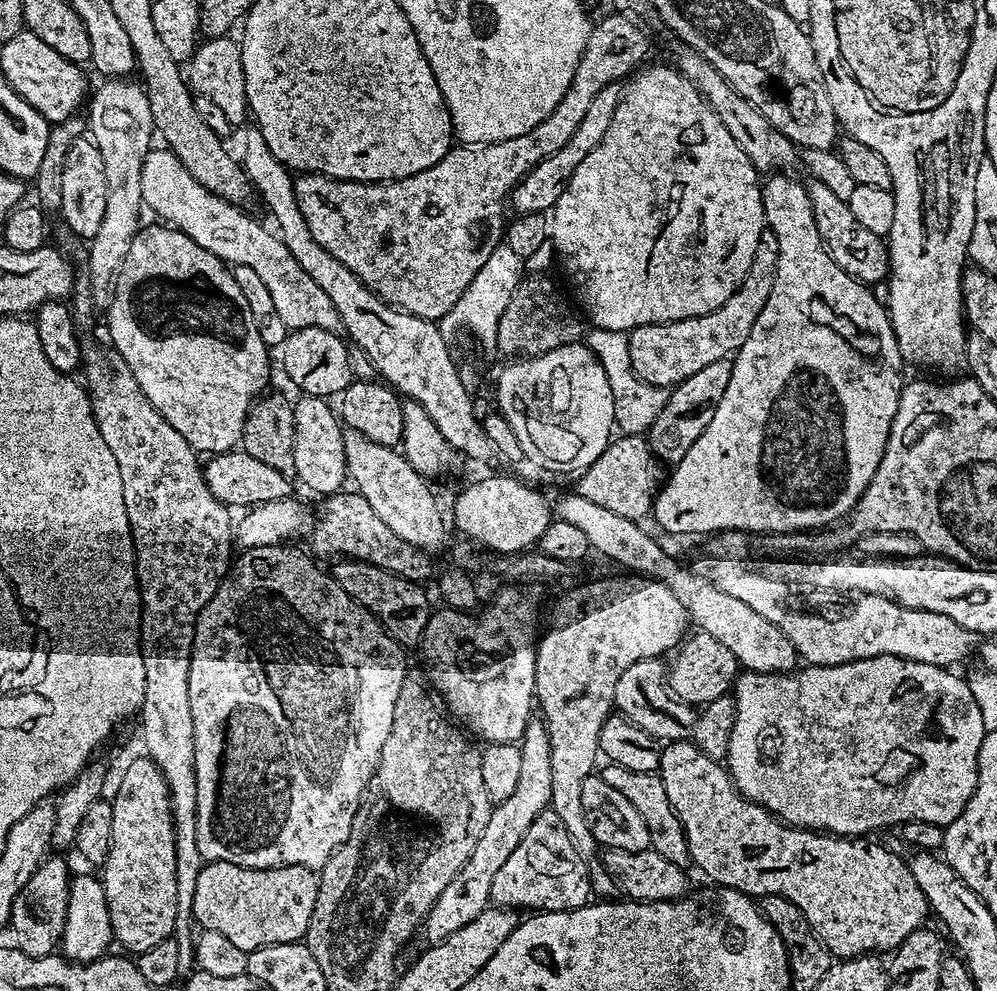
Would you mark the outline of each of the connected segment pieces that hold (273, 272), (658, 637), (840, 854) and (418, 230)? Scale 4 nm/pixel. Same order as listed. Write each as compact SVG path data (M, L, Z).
M156 146L148 153L146 162L142 166L142 198L149 209L152 207L161 216L159 217L161 221L180 229L191 240L198 242L202 250L210 250L210 254L214 254L229 266L241 264L250 266L250 270L255 270L262 277L266 290L270 290L270 299L274 301L274 310L278 310L278 318L286 322L289 330L321 328L327 332L341 331L340 315L338 310L334 310L334 302L330 302L330 298L326 298L326 290L322 290L322 286L318 286L318 282L314 282L314 278L310 278L310 274L306 274L302 266L298 266L294 254L286 250L279 235L271 227L263 228L254 217L247 216L243 212L245 210L243 207L218 198L213 192L206 190L206 186L194 182L190 170L186 170L186 166L182 166L182 162L178 162L176 155L168 151L167 147Z
M622 575L626 576L620 576L617 580L592 580L589 584L580 584L570 589L553 606L548 629L545 632L543 629L535 646L534 700L550 738L550 810L562 818L562 826L566 826L566 834L574 850L578 850L586 862L597 859L598 845L582 814L582 782L587 776L593 775L597 767L596 760L600 756L598 734L602 734L602 726L613 715L614 686L618 678L622 678L623 672L629 666L634 666L634 662L663 657L663 652L671 653L681 643L685 635L684 627L690 624L687 610L663 582L649 579L645 575Z
M691 739L663 745L658 775L662 786L666 786L666 798L670 798L670 806L680 820L691 863L696 863L712 879L709 881L713 885L732 888L753 898L785 896L802 910L812 932L833 957L884 954L899 947L912 931L925 927L924 919L929 919L930 909L903 855L895 856L890 849L871 844L868 838L787 828L778 817L768 813L771 811L765 805L746 799L733 784L727 767L707 756Z
M611 14L605 20L596 20L586 38L582 58L574 70L574 78L562 94L562 102L534 130L518 138L499 140L493 144L466 144L449 148L437 164L401 180L365 182L363 180L331 180L329 176L300 174L295 177L296 201L310 234L322 250L334 254L346 270L350 270L380 300L402 312L409 312L423 320L443 321L443 318L462 298L466 286L474 282L474 274L482 270L486 258L501 243L506 231L506 201L514 186L524 180L534 166L554 154L574 130L595 96L606 86L627 81L645 63L648 56L648 36L635 19L624 14Z

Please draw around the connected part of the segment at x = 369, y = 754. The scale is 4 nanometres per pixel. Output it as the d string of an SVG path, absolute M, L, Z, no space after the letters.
M275 544L241 551L196 623L190 658L190 715L194 718L198 850L205 862L234 862L243 868L323 868L334 850L338 850L338 846L342 846L342 842L350 838L350 826L354 826L354 814L360 805L360 798L378 766L382 742L386 742L390 726L394 726L394 706L398 702L398 690L402 690L406 679L405 649L394 638L390 638L388 631L376 621L372 613L362 605L355 604L346 590L342 590L342 586L338 586L338 582L325 569L323 572L315 564L317 561L307 551L299 552L292 547L296 546Z

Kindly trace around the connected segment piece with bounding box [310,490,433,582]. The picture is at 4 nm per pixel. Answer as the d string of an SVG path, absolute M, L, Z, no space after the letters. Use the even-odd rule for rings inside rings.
M355 490L333 492L331 496L323 497L322 503L324 505L321 506L317 516L315 513L314 523L310 528L313 548L311 551L317 557L369 560L382 570L397 572L402 578L417 582L424 582L431 574L433 557L418 546L410 546L410 542L398 538L398 534L394 534L394 530L390 530L390 526L386 526L386 522L382 522L378 514L374 514L370 502L366 502L366 498L362 498L359 492Z

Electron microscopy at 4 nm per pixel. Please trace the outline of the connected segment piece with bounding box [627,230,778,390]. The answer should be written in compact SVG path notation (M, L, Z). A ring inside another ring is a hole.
M766 230L758 238L754 262L750 262L750 270L746 278L742 278L742 286L738 286L718 310L669 324L643 324L627 333L633 374L644 383L668 390L690 378L690 374L698 374L698 370L710 366L710 362L735 357L742 342L750 338L750 330L754 330L754 322L758 322L758 314L762 314L762 306L766 306L766 298L770 298L770 290L774 290L777 274L778 238Z

